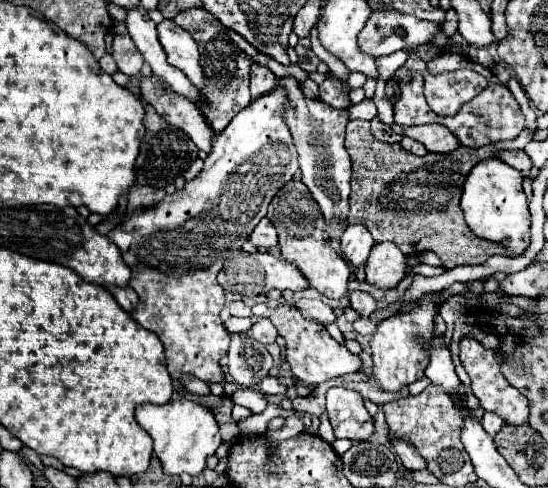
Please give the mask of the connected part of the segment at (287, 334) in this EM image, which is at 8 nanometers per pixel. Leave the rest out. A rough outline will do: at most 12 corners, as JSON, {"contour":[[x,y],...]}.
{"contour":[[294,304],[270,314],[286,340],[288,364],[302,384],[362,370],[338,344]]}

